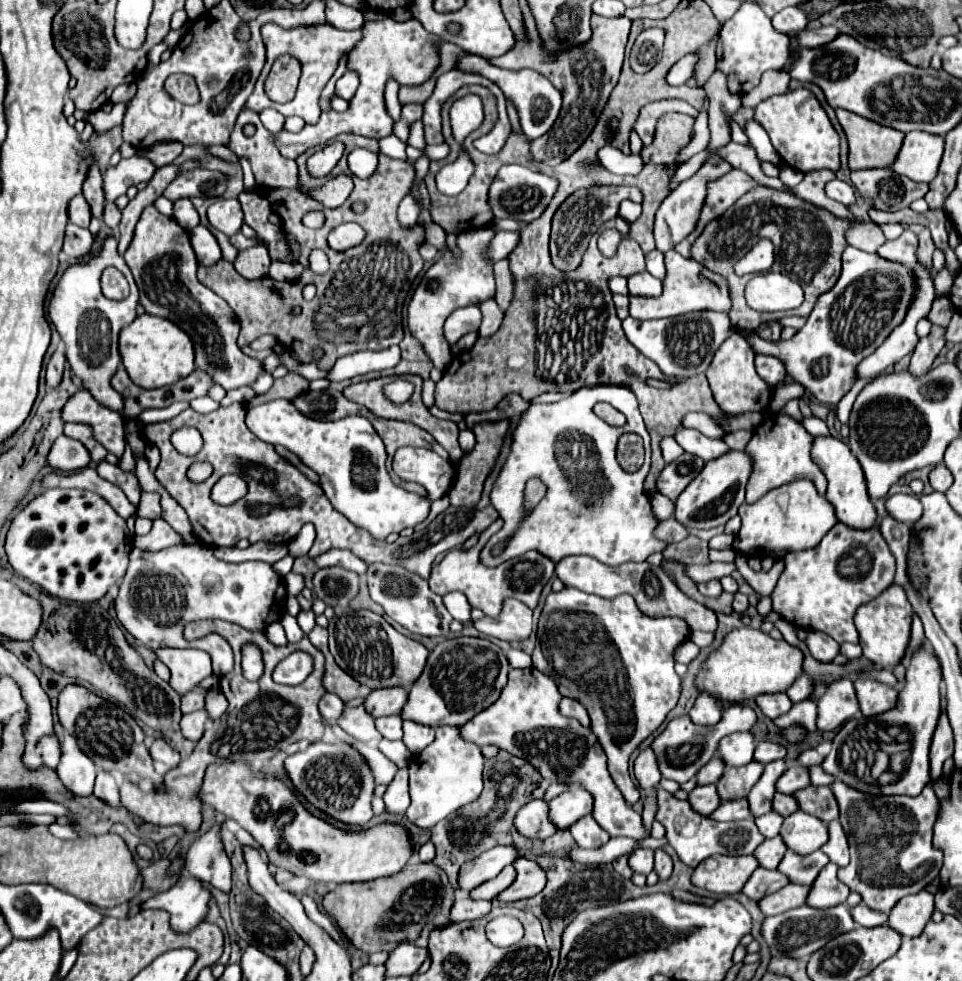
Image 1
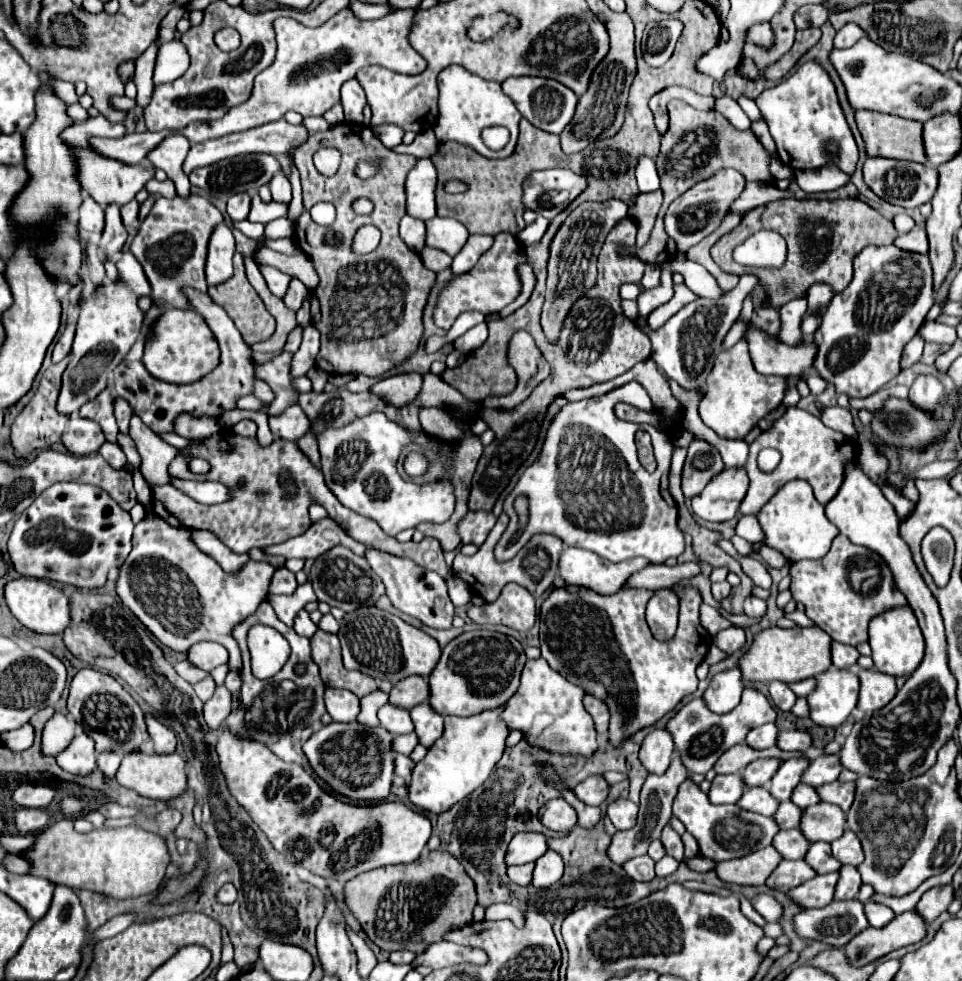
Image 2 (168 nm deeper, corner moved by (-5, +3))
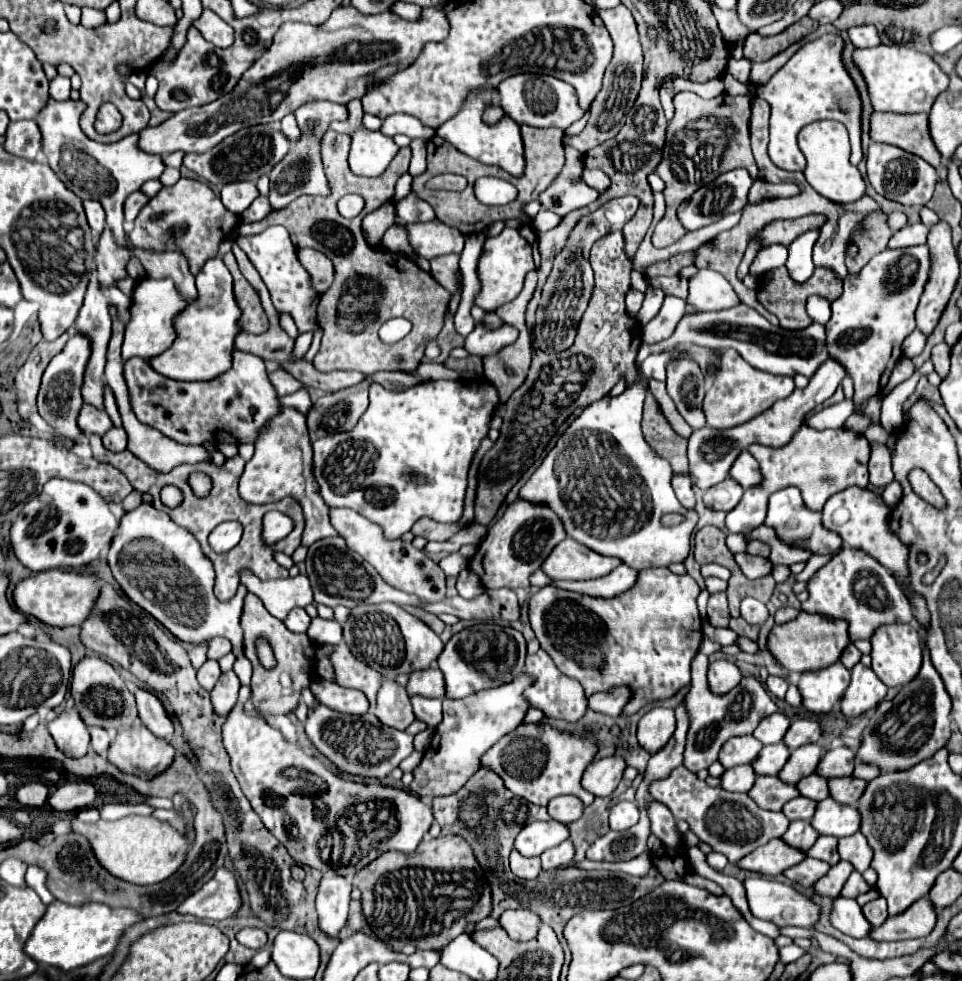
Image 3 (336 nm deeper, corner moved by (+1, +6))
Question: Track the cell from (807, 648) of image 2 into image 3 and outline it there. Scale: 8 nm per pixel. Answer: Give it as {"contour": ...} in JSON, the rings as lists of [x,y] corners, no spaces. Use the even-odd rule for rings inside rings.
{"contour":[[[800,612],[798,618],[772,628],[768,638],[768,652],[788,672],[806,672],[806,670],[820,670],[838,662],[848,644],[850,636],[846,620],[834,620],[820,614]]]}

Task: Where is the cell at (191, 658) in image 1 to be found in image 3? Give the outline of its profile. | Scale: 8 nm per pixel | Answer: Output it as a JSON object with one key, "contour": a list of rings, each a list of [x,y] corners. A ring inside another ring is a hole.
{"contour":[[[212,638],[208,642],[208,646],[210,646],[208,648],[208,658],[222,658],[232,650],[230,640],[226,640],[226,638]]]}

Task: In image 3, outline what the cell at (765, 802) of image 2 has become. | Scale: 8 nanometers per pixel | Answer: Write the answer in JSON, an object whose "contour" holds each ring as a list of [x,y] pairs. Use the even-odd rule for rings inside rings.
{"contour":[[[758,776],[758,782],[754,784],[754,790],[748,792],[760,806],[766,806],[766,810],[782,810],[782,806],[798,798],[800,792],[794,784],[782,782],[778,776]]]}

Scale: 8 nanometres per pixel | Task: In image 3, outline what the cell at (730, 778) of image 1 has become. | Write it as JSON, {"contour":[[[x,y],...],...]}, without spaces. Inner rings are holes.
{"contour":[[[784,742],[770,744],[770,746],[764,746],[760,750],[760,754],[752,762],[752,766],[754,766],[754,770],[756,770],[758,776],[762,776],[762,774],[776,776],[784,768],[784,764],[786,764],[788,758],[790,758],[790,748]]]}

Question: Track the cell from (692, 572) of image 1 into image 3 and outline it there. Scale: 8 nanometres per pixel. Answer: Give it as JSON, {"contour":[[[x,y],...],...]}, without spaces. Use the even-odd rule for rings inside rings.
{"contour":[[[620,564],[614,568],[610,574],[586,582],[550,582],[554,588],[578,592],[578,594],[588,594],[588,596],[602,596],[602,598],[614,598],[614,594],[620,594],[622,590],[628,590],[634,584],[634,578],[638,572],[626,564]]]}

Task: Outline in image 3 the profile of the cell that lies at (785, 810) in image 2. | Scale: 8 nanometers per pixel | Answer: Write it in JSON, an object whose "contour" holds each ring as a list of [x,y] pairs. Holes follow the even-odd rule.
{"contour":[[[800,796],[800,798],[786,802],[786,806],[782,810],[790,820],[812,820],[816,806],[818,806],[818,802]]]}

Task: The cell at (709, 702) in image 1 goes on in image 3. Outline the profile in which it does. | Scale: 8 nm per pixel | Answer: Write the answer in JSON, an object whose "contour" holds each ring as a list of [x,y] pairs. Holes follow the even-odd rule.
{"contour":[[[716,660],[710,664],[708,670],[708,682],[714,694],[726,694],[730,692],[738,682],[742,680],[742,674],[738,666],[730,660]]]}

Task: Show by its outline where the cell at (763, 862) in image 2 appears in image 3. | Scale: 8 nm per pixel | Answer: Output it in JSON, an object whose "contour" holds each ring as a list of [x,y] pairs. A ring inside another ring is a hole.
{"contour":[[[774,838],[766,846],[754,850],[746,858],[742,858],[742,862],[738,862],[738,866],[752,870],[752,872],[760,872],[764,876],[778,876],[784,870],[800,864],[804,858],[806,858],[806,852],[802,852],[794,846],[788,846],[780,838]]]}

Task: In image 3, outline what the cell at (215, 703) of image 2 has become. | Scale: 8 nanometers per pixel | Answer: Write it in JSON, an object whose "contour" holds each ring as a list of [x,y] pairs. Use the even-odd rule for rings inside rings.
{"contour":[[[234,670],[224,672],[222,678],[218,680],[218,684],[214,686],[214,690],[210,692],[214,710],[218,710],[218,714],[228,714],[238,700],[238,690],[240,690],[240,680],[238,680],[236,672]]]}

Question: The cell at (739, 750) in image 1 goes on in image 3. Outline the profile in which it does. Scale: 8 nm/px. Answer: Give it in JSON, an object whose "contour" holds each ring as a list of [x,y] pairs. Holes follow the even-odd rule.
{"contour":[[[774,712],[758,724],[758,728],[754,730],[754,738],[758,738],[762,744],[778,744],[784,740],[788,728],[790,728],[788,716],[784,712]]]}

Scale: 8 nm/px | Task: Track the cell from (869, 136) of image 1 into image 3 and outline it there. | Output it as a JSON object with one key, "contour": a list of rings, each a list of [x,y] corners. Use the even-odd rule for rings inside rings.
{"contour":[[[874,112],[870,136],[874,142],[892,142],[898,148],[924,158],[934,168],[938,168],[942,162],[942,156],[930,138],[928,114]]]}

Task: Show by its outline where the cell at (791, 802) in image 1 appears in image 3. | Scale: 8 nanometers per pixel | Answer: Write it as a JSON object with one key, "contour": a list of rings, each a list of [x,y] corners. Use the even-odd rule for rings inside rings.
{"contour":[[[810,774],[806,778],[802,778],[798,784],[798,790],[802,796],[806,798],[814,798],[816,802],[824,800],[830,796],[830,790],[828,790],[828,778],[824,776],[818,776],[818,774]]]}

